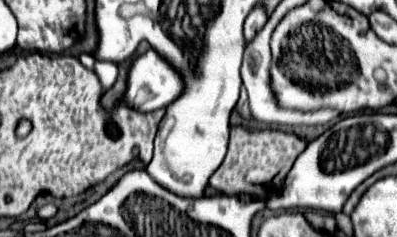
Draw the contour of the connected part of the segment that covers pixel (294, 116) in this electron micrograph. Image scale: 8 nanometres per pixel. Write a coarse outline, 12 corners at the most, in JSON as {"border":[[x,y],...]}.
{"border":[[274,17],[244,49],[250,113],[276,125],[324,125],[334,109],[290,111],[270,89]]}

